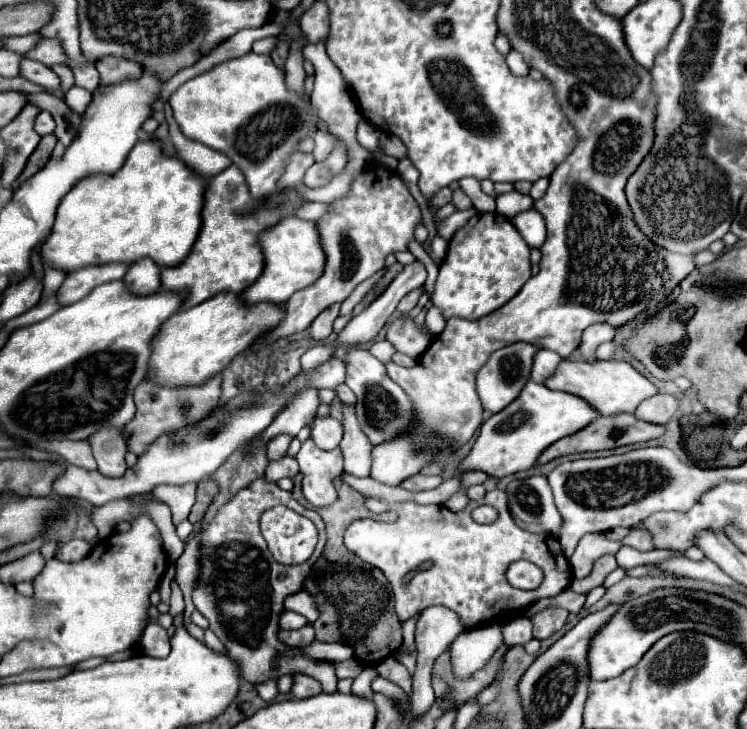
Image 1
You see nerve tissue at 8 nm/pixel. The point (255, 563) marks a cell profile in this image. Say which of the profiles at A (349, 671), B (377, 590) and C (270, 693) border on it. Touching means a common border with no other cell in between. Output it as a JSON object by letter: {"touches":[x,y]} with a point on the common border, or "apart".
{"A":{"touches":[335,671]},"B":{"touches":[324,546]},"C":{"touches":[265,681]}}

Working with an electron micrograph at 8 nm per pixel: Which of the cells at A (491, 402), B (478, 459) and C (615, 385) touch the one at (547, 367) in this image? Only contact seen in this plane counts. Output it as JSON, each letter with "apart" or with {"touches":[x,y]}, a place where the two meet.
{"A":{"touches":[532,363]},"B":{"touches":[536,381]},"C":{"touches":[553,371]}}

